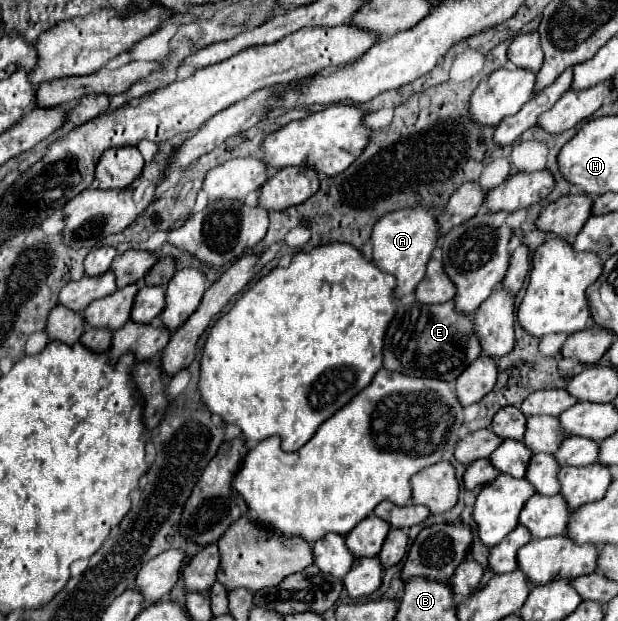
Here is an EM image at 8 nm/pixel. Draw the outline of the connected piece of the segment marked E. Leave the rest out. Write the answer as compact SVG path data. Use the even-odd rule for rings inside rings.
M399 303L395 319L389 323L383 345L383 367L399 371L409 377L433 377L441 381L455 381L477 357L481 347L473 337L469 317L461 317L453 309L453 303L443 305L421 305L421 303Z

